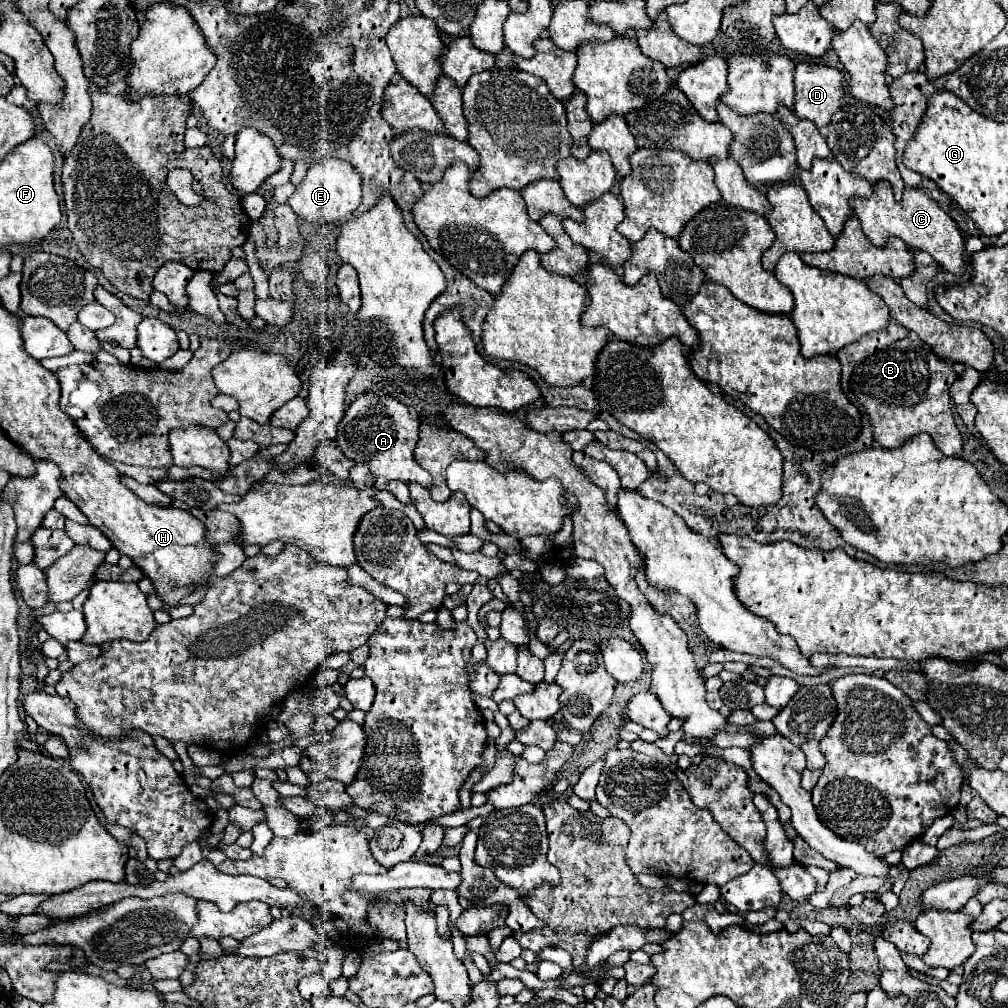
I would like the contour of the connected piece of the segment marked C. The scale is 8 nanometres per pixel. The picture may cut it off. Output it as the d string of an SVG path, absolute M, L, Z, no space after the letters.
M883 180L875 184L873 194L867 200L855 198L851 206L859 218L863 232L875 246L881 248L889 242L889 238L901 238L909 248L929 252L947 272L957 276L965 274L965 242L957 222L925 192L909 188L903 192L903 200L897 202L893 198L891 186Z

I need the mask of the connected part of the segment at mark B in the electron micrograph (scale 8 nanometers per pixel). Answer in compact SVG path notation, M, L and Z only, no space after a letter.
M917 336L903 338L863 360L851 378L851 390L873 422L875 442L883 448L901 448L921 432L933 436L945 456L959 456L961 432L955 426L949 388L957 380L951 364L937 358Z

